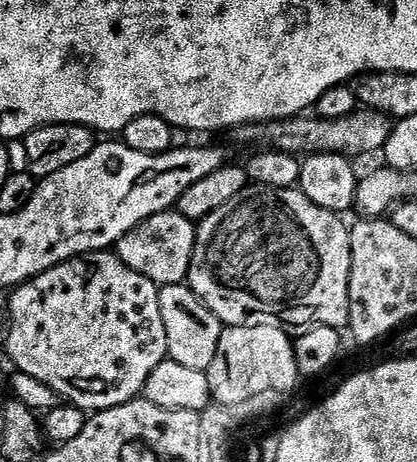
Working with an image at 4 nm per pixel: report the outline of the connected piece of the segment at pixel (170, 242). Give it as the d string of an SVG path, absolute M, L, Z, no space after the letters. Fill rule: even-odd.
M175 209L151 216L124 235L115 245L115 253L135 273L143 273L158 288L184 284L189 278L193 250L197 240L194 220L183 217Z

